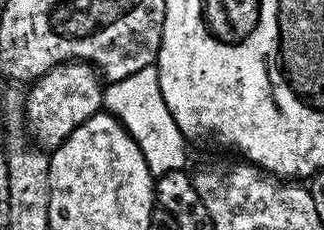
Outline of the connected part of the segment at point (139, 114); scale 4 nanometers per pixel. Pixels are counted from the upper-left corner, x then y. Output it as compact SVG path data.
M157 65L140 68L140 72L132 72L119 82L109 83L102 95L102 104L107 114L113 114L118 123L136 140L150 173L157 176L183 169L186 162L186 146L188 140L180 132L176 120L172 120L172 112L168 112L168 104L164 104L164 96L160 92Z

